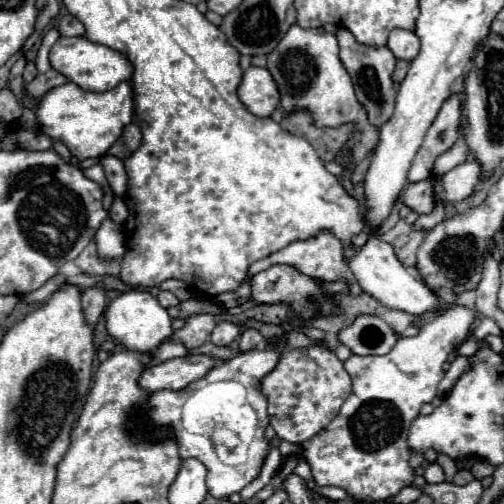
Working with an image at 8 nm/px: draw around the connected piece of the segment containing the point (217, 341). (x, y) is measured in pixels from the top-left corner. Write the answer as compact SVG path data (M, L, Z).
M224 321L224 323L218 323L218 325L216 325L216 329L212 331L210 341L212 341L214 345L218 345L218 347L228 347L238 335L240 335L238 325Z

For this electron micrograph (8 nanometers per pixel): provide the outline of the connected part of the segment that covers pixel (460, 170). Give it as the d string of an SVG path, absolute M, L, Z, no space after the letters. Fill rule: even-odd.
M466 161L456 165L446 175L434 179L434 199L442 199L444 203L456 203L472 195L474 187L480 181L480 165L476 161Z

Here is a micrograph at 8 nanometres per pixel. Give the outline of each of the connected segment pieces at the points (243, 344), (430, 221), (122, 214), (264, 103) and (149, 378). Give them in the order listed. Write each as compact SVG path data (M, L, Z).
M246 329L246 331L242 333L242 337L240 337L240 351L242 351L242 353L254 351L254 349L258 349L262 343L264 343L264 337L262 337L258 331Z
M436 203L436 207L434 207L434 211L430 213L430 215L420 215L418 217L418 221L414 223L414 227L416 229L432 229L432 227L436 227L440 221L444 219L444 203Z
M115 196L109 211L109 217L117 224L124 224L129 215L128 207L123 198Z
M250 67L244 73L238 97L256 117L270 117L280 107L278 85L274 83L270 71L262 67Z
M186 355L168 359L156 367L144 369L138 383L144 391L160 391L160 389L184 389L188 383L202 379L216 365L214 357L208 355Z

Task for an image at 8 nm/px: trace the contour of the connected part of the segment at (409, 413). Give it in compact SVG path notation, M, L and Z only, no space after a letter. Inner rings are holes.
M452 307L438 315L434 321L420 327L414 337L400 337L388 355L382 357L360 357L352 355L344 367L352 379L352 393L332 419L328 427L316 433L312 439L302 443L302 451L296 455L298 461L306 461L312 469L312 477L316 485L332 485L344 489L350 497L358 501L384 501L396 495L402 487L410 485L414 479L414 471L408 465L410 449L406 445L408 429L414 417L420 413L424 403L430 403L436 397L436 387L444 377L442 365L448 355L454 351L458 343L462 343L470 331L474 315L468 307Z

